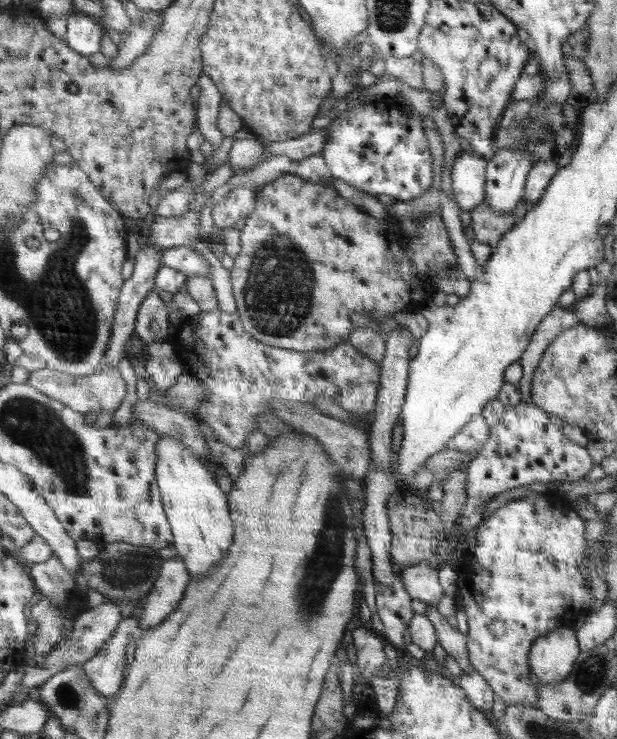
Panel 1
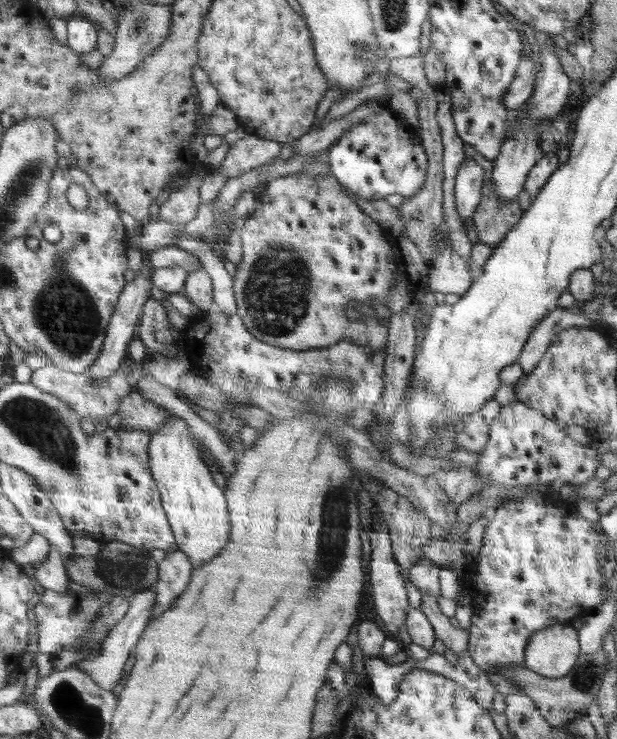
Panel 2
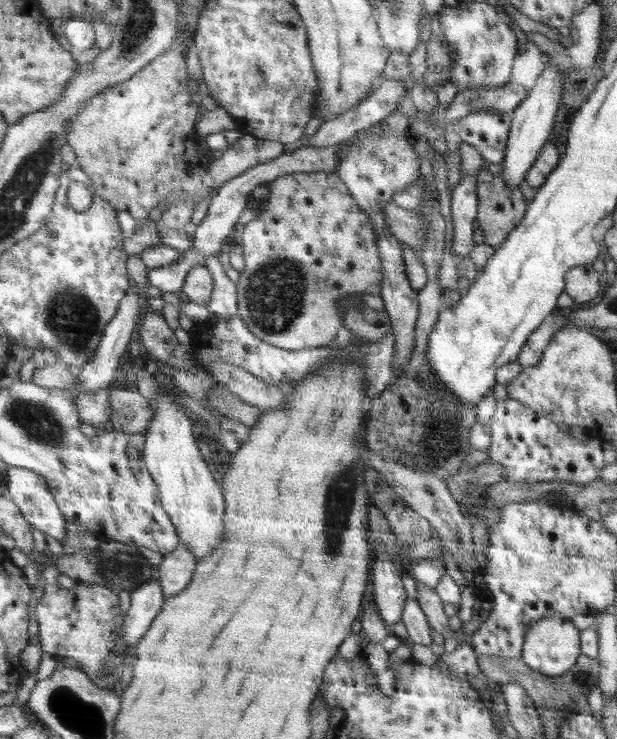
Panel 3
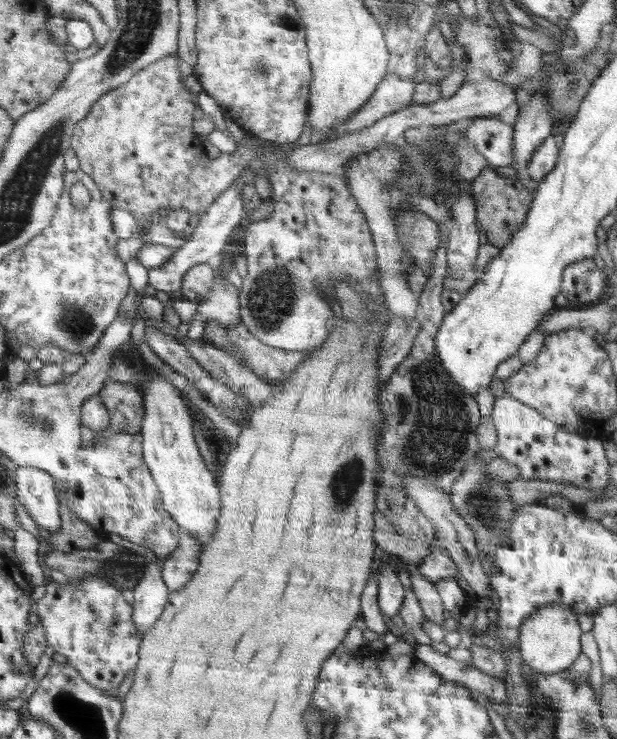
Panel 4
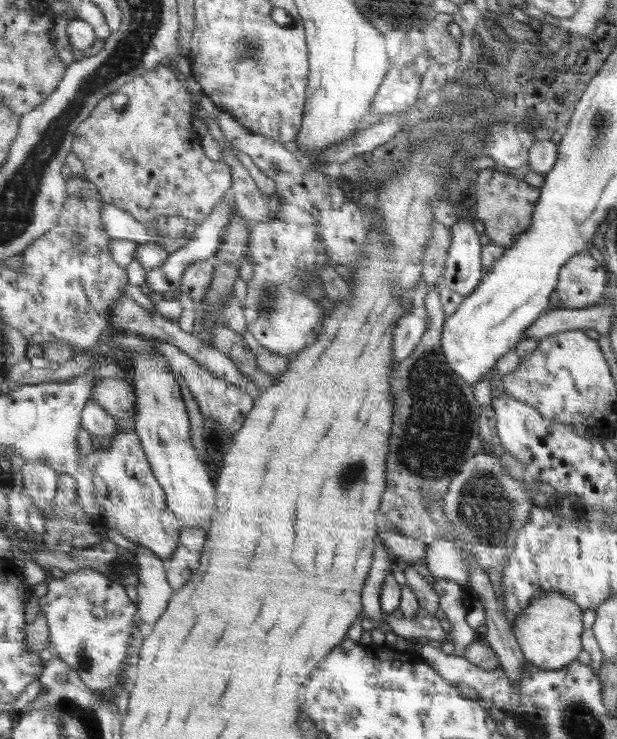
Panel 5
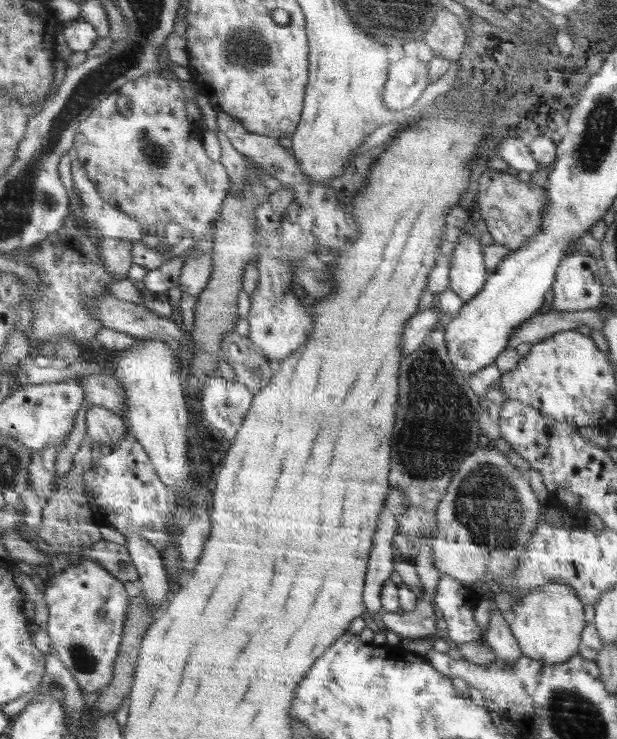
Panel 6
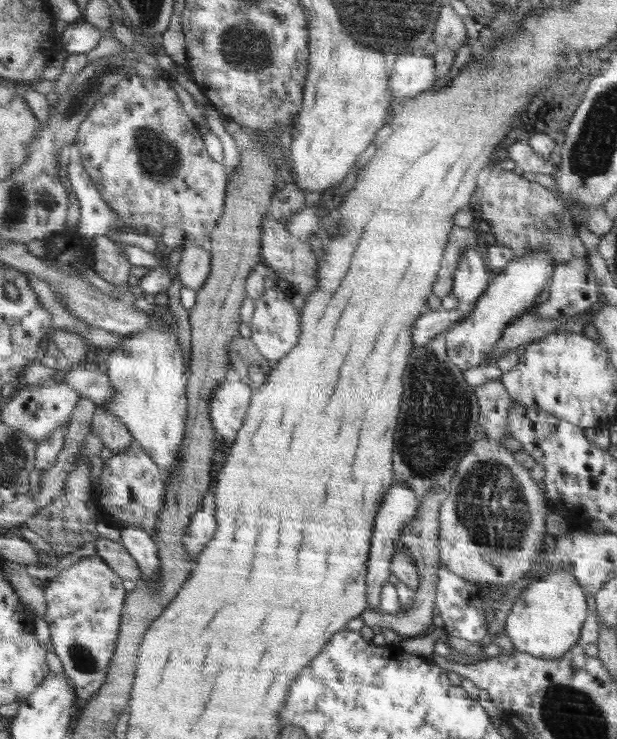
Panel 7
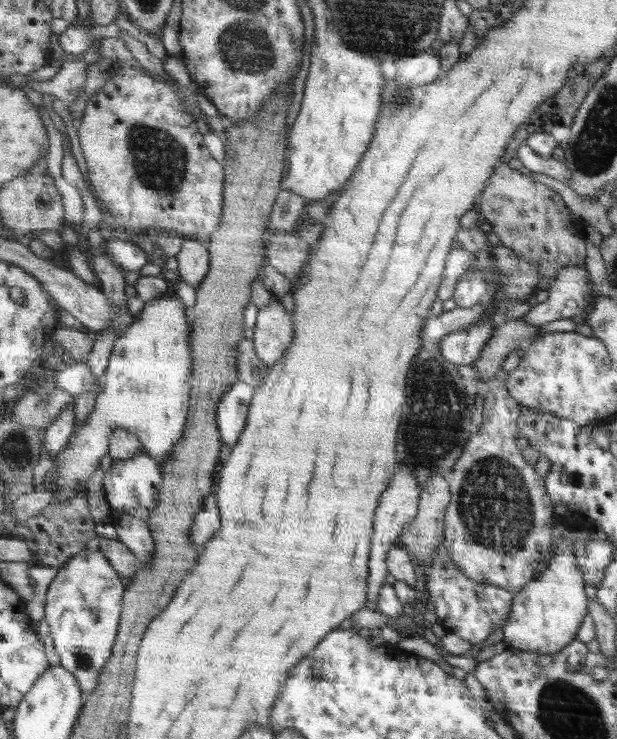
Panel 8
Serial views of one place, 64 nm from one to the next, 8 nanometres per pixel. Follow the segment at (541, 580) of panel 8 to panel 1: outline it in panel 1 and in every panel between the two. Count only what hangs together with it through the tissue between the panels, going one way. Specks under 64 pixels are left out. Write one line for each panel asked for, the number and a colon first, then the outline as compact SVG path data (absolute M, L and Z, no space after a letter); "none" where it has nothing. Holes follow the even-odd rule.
1: M559 628L537 638L529 652L531 674L545 684L559 684L571 674L571 666L577 656L575 632L569 628Z
2: M553 624L541 632L535 632L529 638L523 666L543 678L559 680L567 676L573 662L579 660L577 636L579 632L575 632L571 624Z
3: M545 616L543 620L539 620L537 624L531 624L531 628L527 628L525 632L525 644L523 644L523 652L521 652L521 660L535 672L543 674L543 676L563 676L565 672L569 672L579 660L579 644L581 634L575 630L575 626L571 624L571 620L563 618L563 616Z
4: M551 602L541 610L535 610L519 628L519 652L525 666L535 670L537 674L557 674L573 666L579 658L579 626L577 614L565 606Z
5: M551 592L541 600L533 600L513 622L513 636L525 662L537 666L539 670L559 670L577 660L577 652L581 650L579 634L581 608L561 592Z
6: M547 584L531 594L525 594L511 610L509 610L509 630L519 646L521 656L533 658L543 664L563 664L577 652L579 632L583 632L583 602L575 594L575 590L567 584Z
7: M565 568L543 578L535 578L527 586L515 590L513 604L505 620L505 634L511 646L517 652L527 652L545 660L557 660L565 652L571 652L571 648L577 646L581 638L579 630L583 630L587 620L583 596L579 582L571 572L565 572Z

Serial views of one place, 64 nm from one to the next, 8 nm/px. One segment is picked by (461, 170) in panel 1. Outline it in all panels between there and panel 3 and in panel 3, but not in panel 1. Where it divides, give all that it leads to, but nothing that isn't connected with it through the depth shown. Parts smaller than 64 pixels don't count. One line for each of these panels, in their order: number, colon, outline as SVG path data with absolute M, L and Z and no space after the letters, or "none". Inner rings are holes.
2: M463 160L457 170L453 198L455 198L455 212L461 218L463 230L465 230L465 220L473 218L477 204L481 200L485 174L487 172L483 172L483 168L479 164L475 164L473 160Z
3: M461 176L459 184L451 190L451 254L459 258L469 258L473 246L471 222L477 218L477 178Z

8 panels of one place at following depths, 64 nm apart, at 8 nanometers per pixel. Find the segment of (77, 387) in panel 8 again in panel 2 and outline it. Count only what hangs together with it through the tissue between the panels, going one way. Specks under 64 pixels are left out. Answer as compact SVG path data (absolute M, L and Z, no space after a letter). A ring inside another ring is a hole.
M133 392L123 398L119 406L121 416L121 430L145 430L157 434L161 426L167 424L167 420L179 418L173 412L163 410L161 406L145 400L139 392Z

